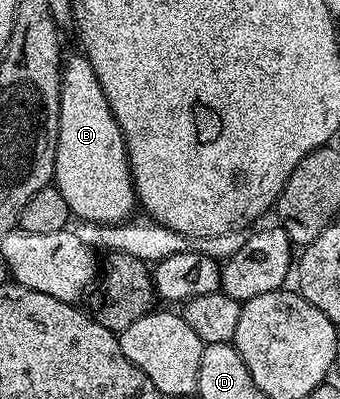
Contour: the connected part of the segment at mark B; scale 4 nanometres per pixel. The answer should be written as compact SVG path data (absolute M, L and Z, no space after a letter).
M76 55L62 62L59 79L59 134L55 148L55 175L53 184L69 203L72 214L83 221L92 221L95 227L114 227L126 222L137 209L135 183L131 180L131 164L127 161L127 144L121 127L97 83L97 75L87 58Z

